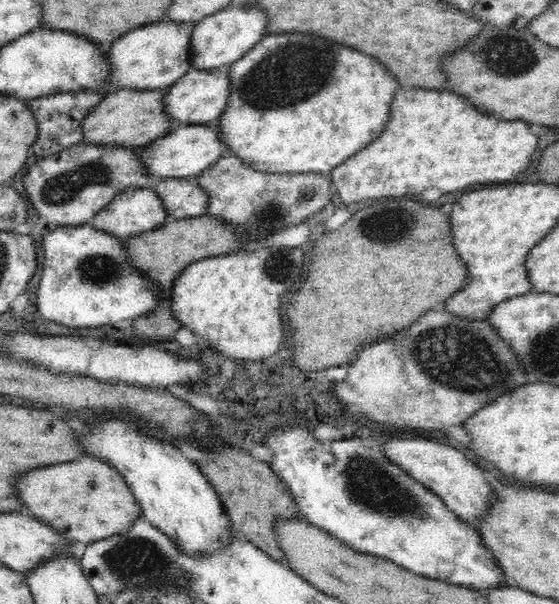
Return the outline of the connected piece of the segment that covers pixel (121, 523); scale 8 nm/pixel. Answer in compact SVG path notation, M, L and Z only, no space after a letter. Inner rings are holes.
M80 458L67 463L35 468L17 478L17 496L25 514L55 529L68 542L91 544L127 531L131 522L142 516L139 503L129 486L111 465L95 458Z

